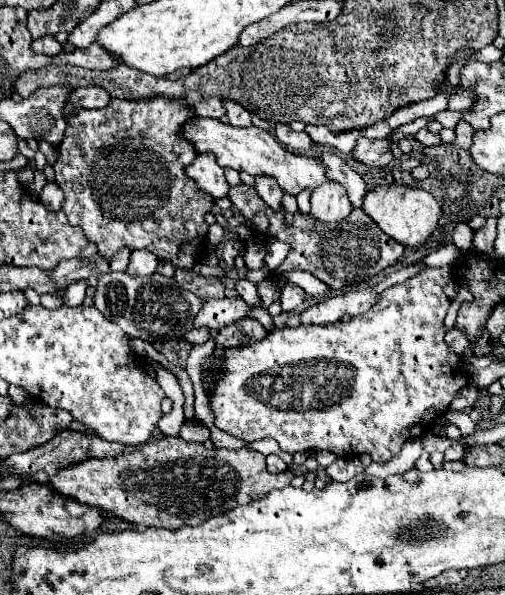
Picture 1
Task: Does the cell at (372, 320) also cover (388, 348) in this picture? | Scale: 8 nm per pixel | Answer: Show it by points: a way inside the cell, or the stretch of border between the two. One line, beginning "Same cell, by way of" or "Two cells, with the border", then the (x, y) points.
Same cell, by way of (381, 336)

